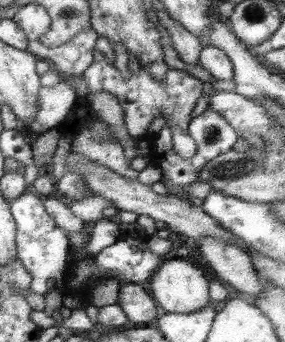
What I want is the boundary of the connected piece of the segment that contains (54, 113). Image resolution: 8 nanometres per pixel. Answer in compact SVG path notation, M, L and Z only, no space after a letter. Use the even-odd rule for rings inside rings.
M61 76L61 80L53 88L43 88L39 90L41 98L41 108L37 122L31 126L31 132L37 136L59 128L71 114L71 108L77 106L77 88L71 86L71 80Z

